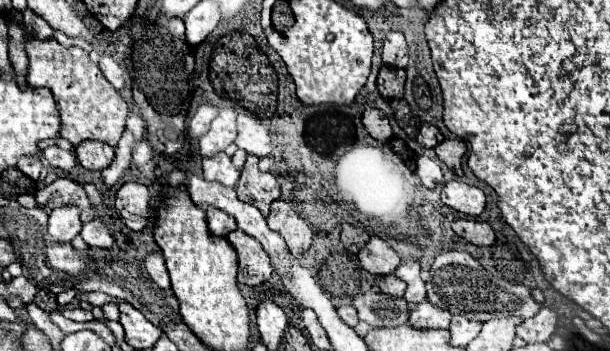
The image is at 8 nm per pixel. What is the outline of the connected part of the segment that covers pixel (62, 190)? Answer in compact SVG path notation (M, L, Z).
M58 177L56 181L52 181L44 187L38 187L36 201L48 209L56 209L58 205L76 205L80 209L82 223L94 219L94 211L90 207L90 201L88 201L82 185L78 185L66 177Z

